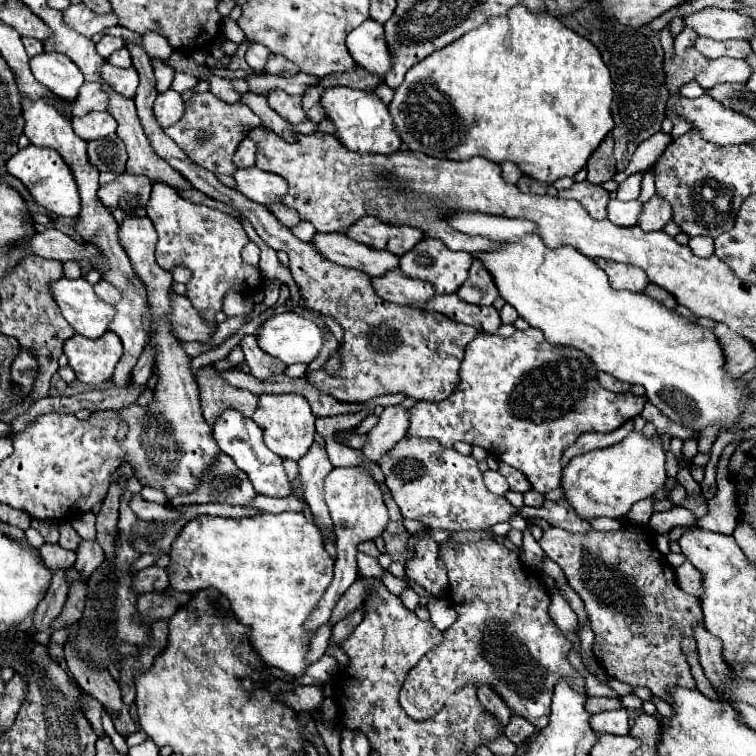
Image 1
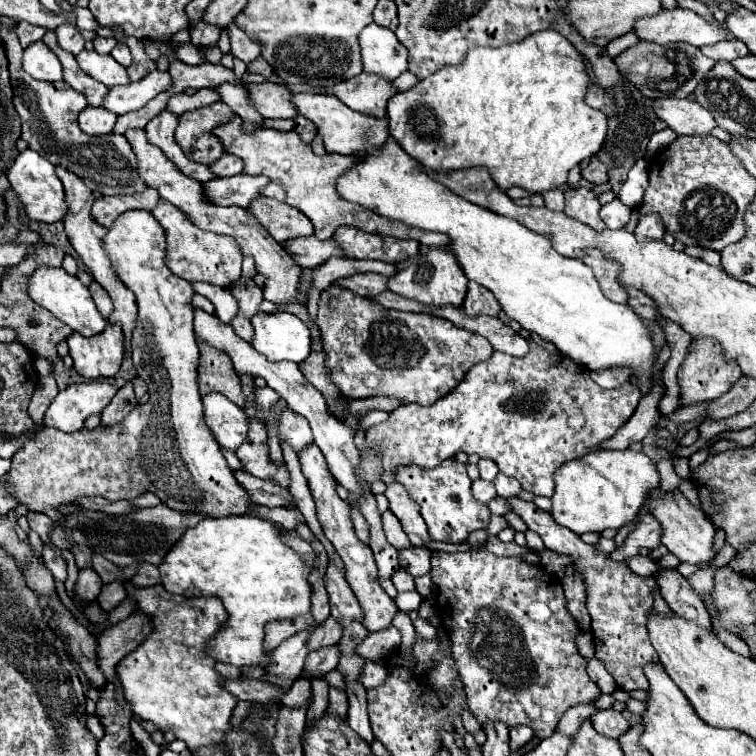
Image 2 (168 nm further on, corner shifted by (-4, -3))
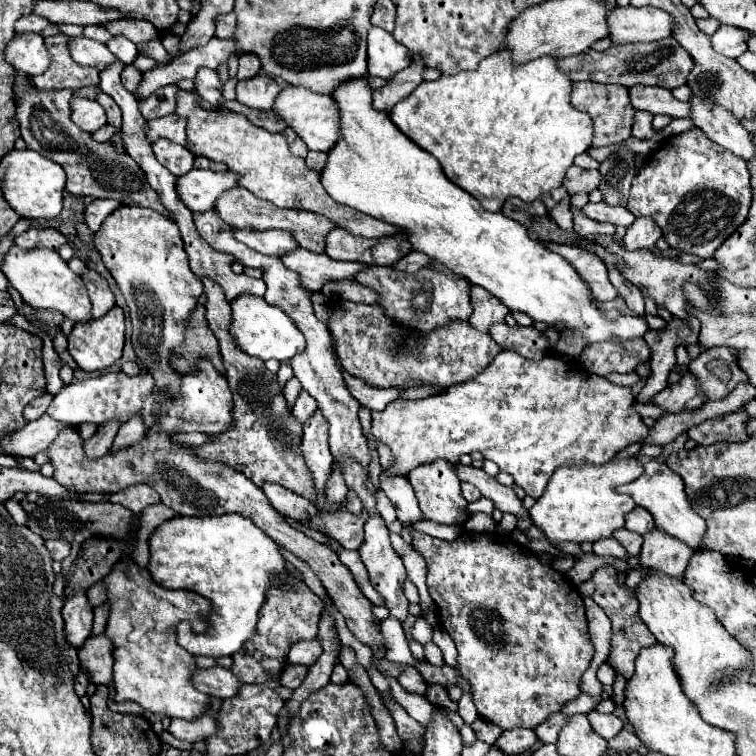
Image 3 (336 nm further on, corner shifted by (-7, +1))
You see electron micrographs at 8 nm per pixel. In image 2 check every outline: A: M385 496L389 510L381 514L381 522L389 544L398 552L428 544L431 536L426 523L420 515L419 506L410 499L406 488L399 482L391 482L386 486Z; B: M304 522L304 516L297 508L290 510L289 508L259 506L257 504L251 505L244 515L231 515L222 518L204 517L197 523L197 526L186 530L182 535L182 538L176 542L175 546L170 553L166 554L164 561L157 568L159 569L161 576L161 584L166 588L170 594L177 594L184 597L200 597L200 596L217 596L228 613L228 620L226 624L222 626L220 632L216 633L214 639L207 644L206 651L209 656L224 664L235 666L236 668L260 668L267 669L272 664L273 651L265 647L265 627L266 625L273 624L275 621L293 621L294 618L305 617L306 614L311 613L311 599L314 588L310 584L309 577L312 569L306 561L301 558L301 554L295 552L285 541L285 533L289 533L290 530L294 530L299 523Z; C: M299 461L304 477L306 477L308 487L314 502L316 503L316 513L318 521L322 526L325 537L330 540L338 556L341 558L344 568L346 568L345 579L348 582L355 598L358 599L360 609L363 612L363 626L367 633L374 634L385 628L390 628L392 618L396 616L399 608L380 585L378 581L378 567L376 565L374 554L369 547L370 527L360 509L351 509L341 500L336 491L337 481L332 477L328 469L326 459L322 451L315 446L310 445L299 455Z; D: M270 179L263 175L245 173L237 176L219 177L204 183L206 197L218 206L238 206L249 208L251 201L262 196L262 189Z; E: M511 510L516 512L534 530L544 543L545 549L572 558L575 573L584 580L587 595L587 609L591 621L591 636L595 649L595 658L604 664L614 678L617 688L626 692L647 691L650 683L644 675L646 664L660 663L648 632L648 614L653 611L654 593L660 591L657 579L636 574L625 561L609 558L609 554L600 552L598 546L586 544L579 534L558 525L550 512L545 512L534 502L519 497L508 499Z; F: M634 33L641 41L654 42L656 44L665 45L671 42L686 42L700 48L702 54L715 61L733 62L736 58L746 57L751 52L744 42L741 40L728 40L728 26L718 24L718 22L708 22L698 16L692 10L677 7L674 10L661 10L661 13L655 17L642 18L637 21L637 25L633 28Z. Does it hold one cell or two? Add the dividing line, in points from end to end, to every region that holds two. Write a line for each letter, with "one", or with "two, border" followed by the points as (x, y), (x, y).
A: two, border (389, 508), (401, 524), (402, 529), (413, 546)
B: two, border (244, 515), (269, 519), (280, 523), (289, 530)
C: two, border (351, 509), (350, 518), (355, 535), (368, 545)
D: one
E: one
F: two, border (727, 40), (713, 43), (699, 47)

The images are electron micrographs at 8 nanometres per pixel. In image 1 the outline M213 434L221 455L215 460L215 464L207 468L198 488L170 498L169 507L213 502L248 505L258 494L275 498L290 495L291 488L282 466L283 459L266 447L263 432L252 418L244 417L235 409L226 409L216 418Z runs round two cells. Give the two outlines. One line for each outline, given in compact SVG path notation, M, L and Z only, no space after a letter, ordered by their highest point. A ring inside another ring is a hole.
M226 409L216 418L213 434L221 454L228 455L234 460L235 466L238 466L247 478L250 478L256 492L275 498L290 495L291 488L282 466L283 459L266 447L263 432L252 418L244 417L240 411L235 411L235 409Z
M221 454L215 464L207 468L198 488L184 495L169 499L168 506L186 506L213 502L229 505L248 505L259 493L255 491L250 478L235 466L234 460Z

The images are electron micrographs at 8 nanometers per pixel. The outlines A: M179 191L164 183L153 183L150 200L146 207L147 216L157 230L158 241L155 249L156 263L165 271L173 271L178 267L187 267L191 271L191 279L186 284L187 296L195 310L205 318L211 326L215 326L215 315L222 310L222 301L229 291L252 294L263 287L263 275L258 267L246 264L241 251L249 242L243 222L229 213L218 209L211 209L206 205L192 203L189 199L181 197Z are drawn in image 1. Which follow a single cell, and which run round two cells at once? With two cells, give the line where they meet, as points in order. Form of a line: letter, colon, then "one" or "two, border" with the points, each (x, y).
A: one

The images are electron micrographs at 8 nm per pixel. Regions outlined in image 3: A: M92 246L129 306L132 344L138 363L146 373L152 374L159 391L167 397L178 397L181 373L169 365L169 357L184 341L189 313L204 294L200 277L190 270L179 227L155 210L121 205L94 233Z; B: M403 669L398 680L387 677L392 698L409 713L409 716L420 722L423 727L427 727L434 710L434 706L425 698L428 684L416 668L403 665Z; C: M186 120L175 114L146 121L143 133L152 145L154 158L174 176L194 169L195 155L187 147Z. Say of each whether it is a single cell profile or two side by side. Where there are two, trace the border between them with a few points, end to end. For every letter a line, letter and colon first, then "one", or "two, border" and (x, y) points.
A: one
B: two, border (398, 680), (398, 683), (405, 690), (424, 697)
C: two, border (151, 144), (161, 137), (165, 137), (186, 146)

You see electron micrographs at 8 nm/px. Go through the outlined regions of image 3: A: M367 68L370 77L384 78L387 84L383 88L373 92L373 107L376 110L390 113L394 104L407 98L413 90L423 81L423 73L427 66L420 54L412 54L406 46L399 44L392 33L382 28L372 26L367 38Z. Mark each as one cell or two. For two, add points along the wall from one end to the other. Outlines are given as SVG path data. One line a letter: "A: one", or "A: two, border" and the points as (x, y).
A: two, border (412, 54), (408, 66), (398, 71), (388, 81)

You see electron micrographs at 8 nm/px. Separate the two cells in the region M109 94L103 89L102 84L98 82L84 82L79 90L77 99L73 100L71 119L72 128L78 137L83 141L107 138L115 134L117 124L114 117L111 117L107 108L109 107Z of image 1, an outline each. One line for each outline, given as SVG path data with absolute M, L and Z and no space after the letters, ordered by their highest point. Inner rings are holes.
M84 82L79 90L77 99L73 100L72 114L73 118L82 117L82 115L91 112L103 112L109 107L109 94L103 89L102 84L98 82Z
M108 110L103 112L91 112L71 119L72 128L83 141L107 138L115 134L117 124Z

